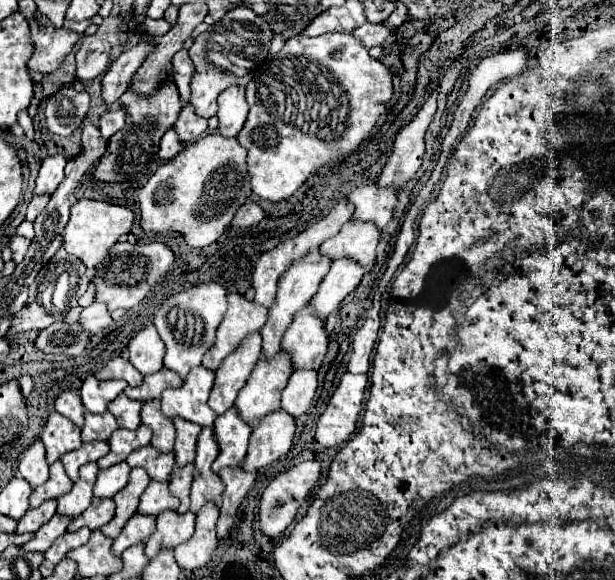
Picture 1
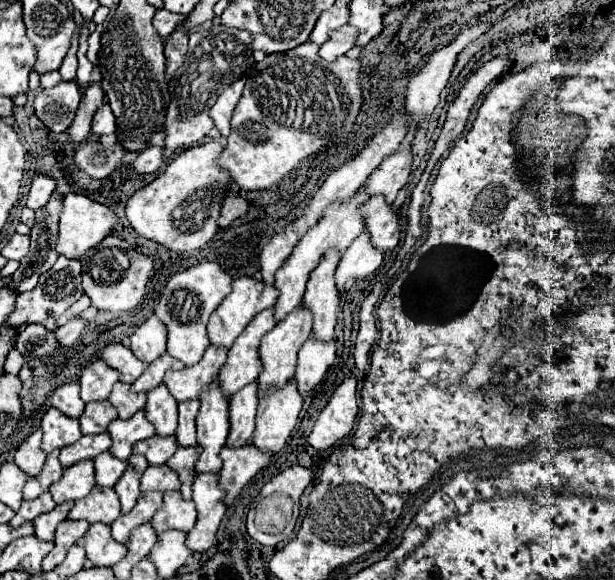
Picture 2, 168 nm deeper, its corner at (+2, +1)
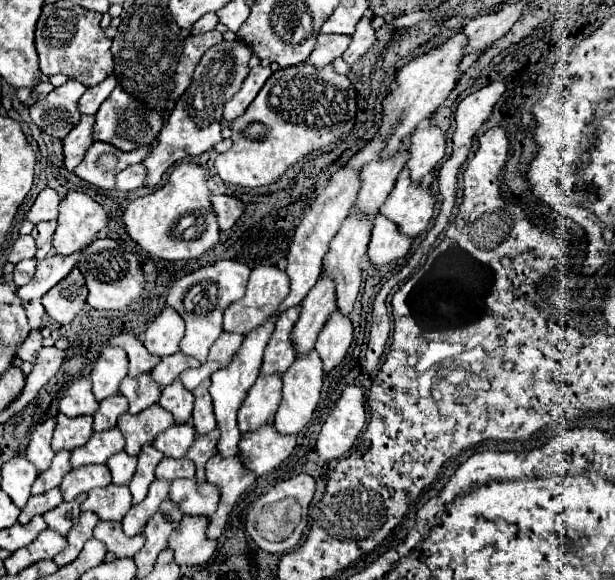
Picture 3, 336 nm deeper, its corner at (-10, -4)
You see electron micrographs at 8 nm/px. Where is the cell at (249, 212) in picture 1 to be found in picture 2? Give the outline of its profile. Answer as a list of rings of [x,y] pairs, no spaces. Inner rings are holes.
[[[226,197],[224,205],[222,205],[222,215],[218,219],[218,225],[228,227],[232,221],[246,215],[246,211],[248,211],[248,201],[246,199],[242,199],[242,197]]]

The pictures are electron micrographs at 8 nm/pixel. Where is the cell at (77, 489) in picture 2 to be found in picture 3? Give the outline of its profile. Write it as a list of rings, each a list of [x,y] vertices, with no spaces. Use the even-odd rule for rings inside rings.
[[[92,464],[92,466],[82,466],[74,468],[64,476],[64,482],[60,484],[60,492],[66,502],[74,500],[82,492],[90,492],[94,488],[104,488],[112,482],[110,470],[106,464]]]

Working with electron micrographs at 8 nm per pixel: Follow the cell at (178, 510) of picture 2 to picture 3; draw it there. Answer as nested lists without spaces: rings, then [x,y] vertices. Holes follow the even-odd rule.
[[[182,478],[170,484],[170,498],[178,502],[182,512],[188,516],[202,514],[212,518],[218,508],[220,490],[216,490],[210,482],[198,484],[196,478]]]

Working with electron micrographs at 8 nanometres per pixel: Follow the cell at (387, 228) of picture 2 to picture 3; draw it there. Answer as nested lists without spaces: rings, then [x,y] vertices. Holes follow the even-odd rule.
[[[402,170],[396,178],[392,194],[388,196],[388,202],[384,202],[380,212],[394,220],[404,234],[418,236],[434,214],[434,202],[436,196],[432,190],[412,182],[408,170]]]

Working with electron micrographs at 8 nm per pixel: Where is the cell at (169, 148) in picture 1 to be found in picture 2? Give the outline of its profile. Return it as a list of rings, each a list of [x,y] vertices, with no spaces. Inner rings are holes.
[[[150,145],[144,153],[140,153],[132,161],[132,171],[134,173],[154,173],[164,165],[164,149],[158,145]]]

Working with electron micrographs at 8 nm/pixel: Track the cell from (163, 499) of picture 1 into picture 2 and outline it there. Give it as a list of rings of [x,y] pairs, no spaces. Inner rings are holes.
[[[168,465],[148,467],[142,475],[140,489],[142,489],[142,493],[148,493],[148,491],[160,491],[160,493],[180,491],[180,481],[178,481],[176,473],[172,469],[168,469]]]

